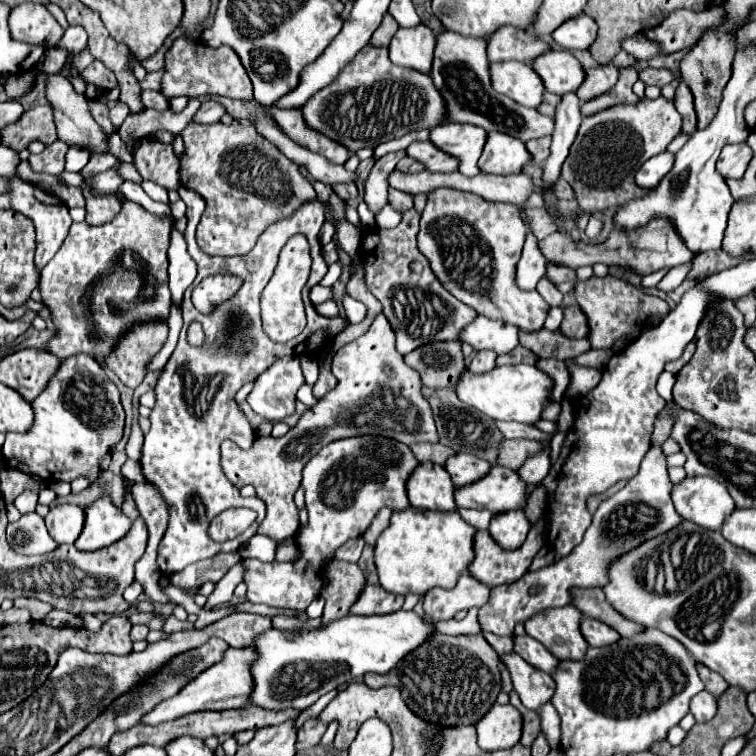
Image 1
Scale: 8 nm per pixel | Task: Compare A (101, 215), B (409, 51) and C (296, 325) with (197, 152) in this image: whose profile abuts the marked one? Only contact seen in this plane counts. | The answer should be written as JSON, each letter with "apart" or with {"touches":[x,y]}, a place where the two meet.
{"A":"apart","B":"apart","C":"apart"}

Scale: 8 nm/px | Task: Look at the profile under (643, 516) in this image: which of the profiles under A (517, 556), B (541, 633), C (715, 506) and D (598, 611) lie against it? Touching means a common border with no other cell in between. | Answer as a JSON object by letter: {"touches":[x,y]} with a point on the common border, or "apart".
{"A":{"touches":[511,581]},"B":{"touches":[546,609]},"C":{"touches":[673,504]},"D":{"touches":[582,588]}}

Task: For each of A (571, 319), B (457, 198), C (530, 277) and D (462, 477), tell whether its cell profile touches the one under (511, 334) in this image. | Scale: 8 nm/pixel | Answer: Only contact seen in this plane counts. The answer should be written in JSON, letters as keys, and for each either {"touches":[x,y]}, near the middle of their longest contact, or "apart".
{"A":"apart","B":{"touches":[499,321]},"C":"apart","D":"apart"}

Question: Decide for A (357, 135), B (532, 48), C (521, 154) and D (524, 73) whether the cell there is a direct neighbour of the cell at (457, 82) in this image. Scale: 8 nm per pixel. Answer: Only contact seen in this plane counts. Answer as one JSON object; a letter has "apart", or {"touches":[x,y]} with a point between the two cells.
{"A":{"touches":[439,96]},"B":{"touches":[486,52]},"C":{"touches":[507,134]},"D":{"touches":[506,95]}}

